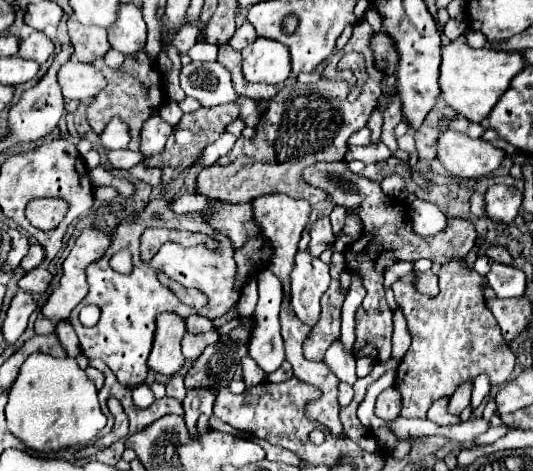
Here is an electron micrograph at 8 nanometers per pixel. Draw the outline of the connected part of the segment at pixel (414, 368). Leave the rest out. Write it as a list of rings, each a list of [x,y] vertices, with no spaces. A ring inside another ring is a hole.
[[[452,258],[450,262],[446,262],[441,267],[439,272],[440,292],[438,296],[426,298],[426,302],[422,302],[422,304],[414,304],[412,282],[396,282],[392,286],[394,298],[406,318],[406,326],[412,336],[410,350],[402,358],[400,366],[396,368],[396,384],[394,384],[402,392],[402,398],[404,398],[402,412],[400,412],[404,418],[426,418],[428,408],[436,400],[450,398],[458,386],[462,386],[466,382],[474,382],[480,374],[490,376],[490,386],[500,386],[512,376],[516,356],[506,346],[502,330],[486,306],[486,300],[484,300],[486,282],[488,282],[486,276],[478,274],[472,266],[468,266],[464,258]]]

